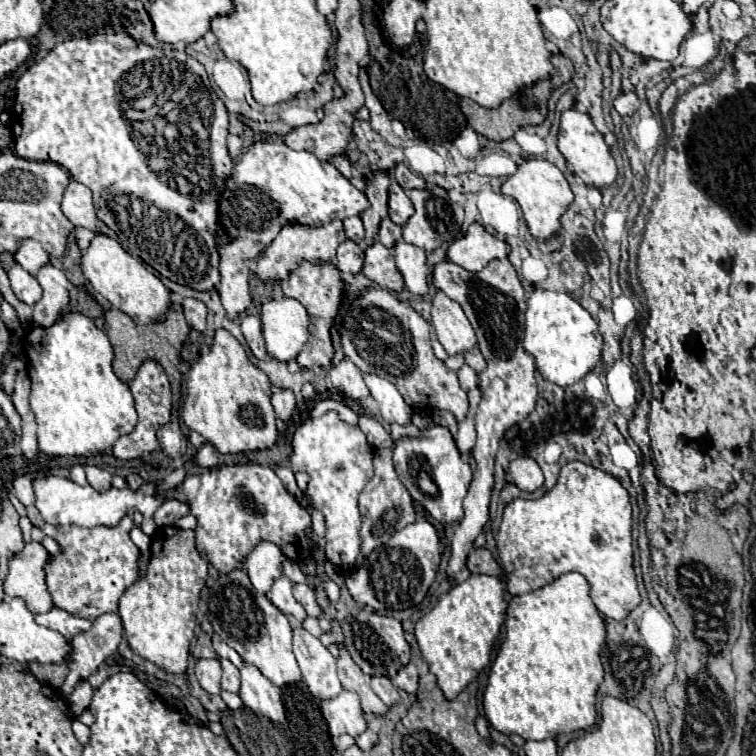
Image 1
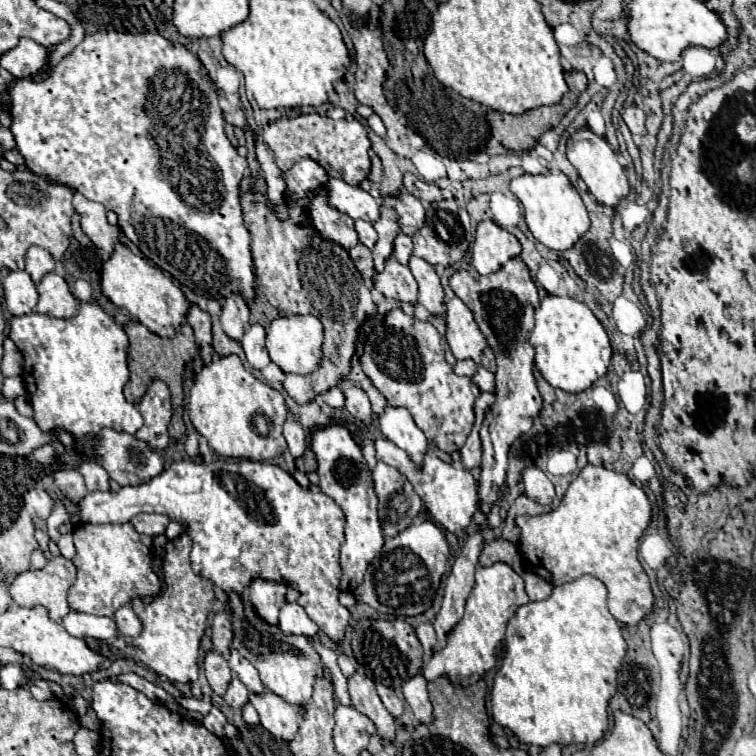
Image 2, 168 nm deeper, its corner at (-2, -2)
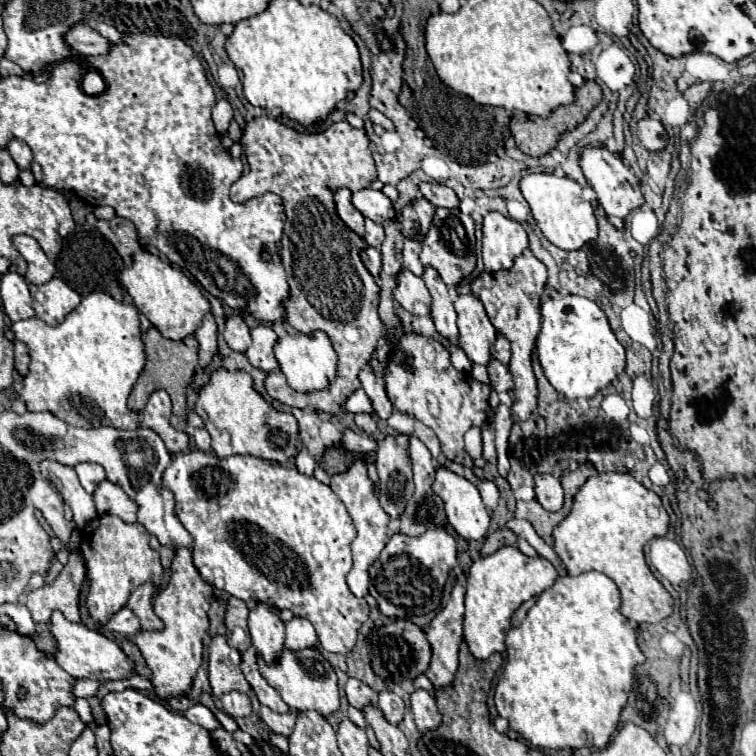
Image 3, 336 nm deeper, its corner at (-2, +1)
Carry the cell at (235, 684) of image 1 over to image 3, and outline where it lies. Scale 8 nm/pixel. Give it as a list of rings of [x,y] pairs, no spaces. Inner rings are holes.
[[[230,691],[220,701],[224,701],[224,713],[228,713],[232,717],[246,717],[252,713],[250,697],[242,691]]]

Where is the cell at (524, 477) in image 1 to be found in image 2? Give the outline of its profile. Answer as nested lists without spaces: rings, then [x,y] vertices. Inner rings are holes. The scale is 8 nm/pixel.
[[[532,466],[532,468],[524,470],[522,472],[522,482],[524,482],[528,498],[532,498],[532,500],[536,500],[538,504],[544,504],[544,506],[552,504],[554,484],[548,480],[548,476],[540,468]]]

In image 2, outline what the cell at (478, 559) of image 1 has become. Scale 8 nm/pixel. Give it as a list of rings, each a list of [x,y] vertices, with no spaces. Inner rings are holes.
[[[492,540],[486,542],[480,554],[480,566],[490,566],[494,562],[506,562],[510,564],[518,574],[522,572],[522,558],[518,552],[518,546],[508,540]]]

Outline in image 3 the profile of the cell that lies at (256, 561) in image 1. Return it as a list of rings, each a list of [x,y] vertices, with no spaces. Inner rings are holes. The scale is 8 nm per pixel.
[[[256,603],[256,607],[250,611],[250,637],[256,653],[262,655],[266,663],[274,663],[284,647],[284,621],[280,619],[280,611],[266,603]]]

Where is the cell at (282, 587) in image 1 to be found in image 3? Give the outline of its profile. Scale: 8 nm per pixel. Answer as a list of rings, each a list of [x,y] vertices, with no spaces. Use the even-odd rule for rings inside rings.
[[[292,617],[286,623],[286,647],[292,651],[314,647],[318,643],[318,635],[314,631],[314,625],[304,617]]]

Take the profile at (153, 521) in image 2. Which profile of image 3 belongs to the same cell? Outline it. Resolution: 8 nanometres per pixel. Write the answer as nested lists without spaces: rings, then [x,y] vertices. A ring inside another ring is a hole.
[[[110,481],[100,483],[100,487],[94,493],[94,503],[100,515],[116,515],[128,525],[138,523],[138,503],[132,497],[128,497],[122,487],[116,487]]]

